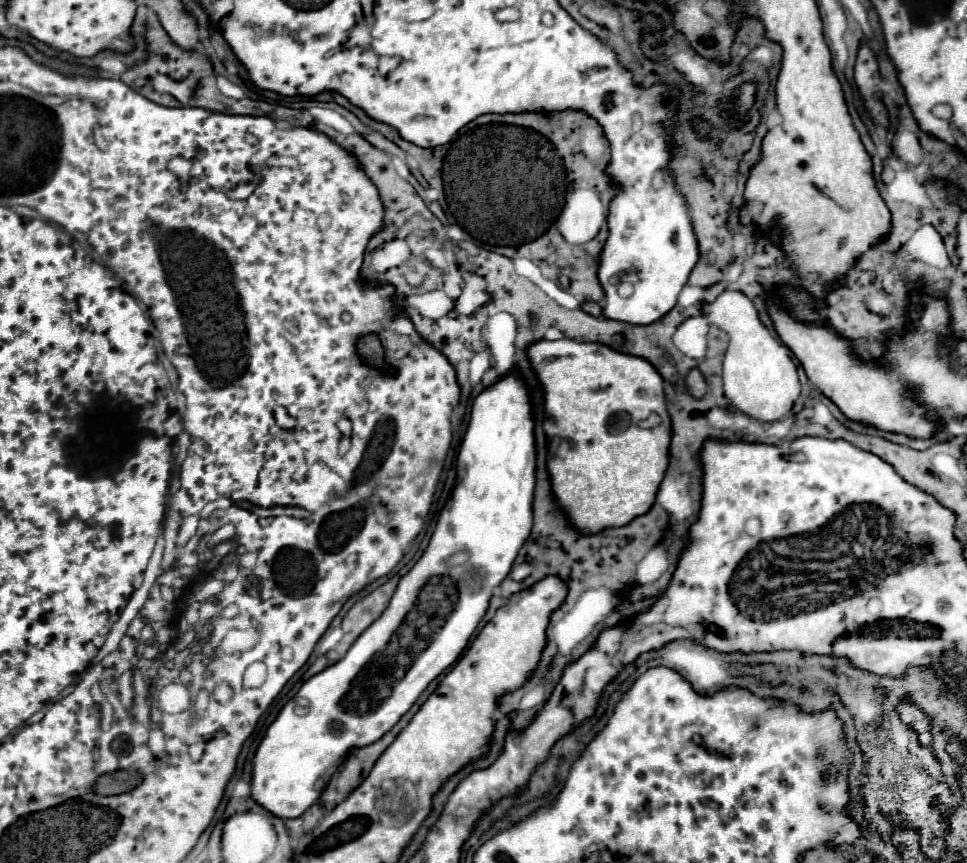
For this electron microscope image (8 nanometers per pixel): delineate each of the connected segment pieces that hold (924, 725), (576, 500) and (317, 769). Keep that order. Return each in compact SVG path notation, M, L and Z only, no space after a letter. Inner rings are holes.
M900 702L898 704L898 712L900 712L902 720L908 722L918 732L918 740L920 740L922 746L932 742L932 736L930 736L932 720L918 706L914 706L912 702Z
M570 338L552 342L538 340L528 346L526 354L544 390L548 419L544 426L548 438L546 468L554 498L568 522L582 534L596 534L606 528L624 526L636 516L646 514L654 504L658 486L668 468L670 416L662 398L662 376L644 358L622 354L602 344L576 342Z
M508 372L494 386L476 396L458 452L458 474L452 498L438 516L428 548L414 568L402 576L384 614L358 636L340 662L308 678L266 730L254 756L252 776L252 798L260 806L278 818L298 818L304 814L320 798L348 752L380 740L380 736L410 710L426 686L456 662L486 614L492 590L508 576L518 550L530 536L536 482L534 468L536 452L530 396L518 374ZM400 628L410 630L400 634Z

